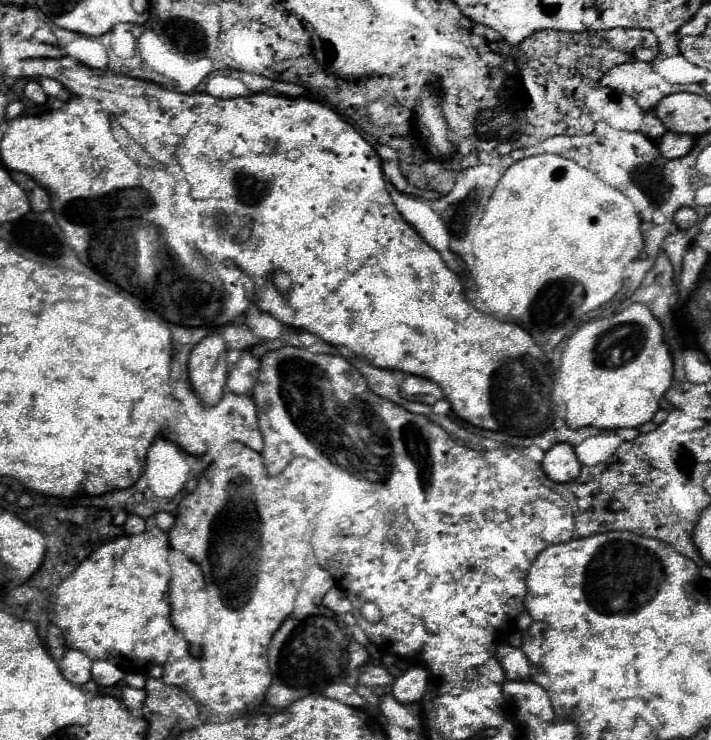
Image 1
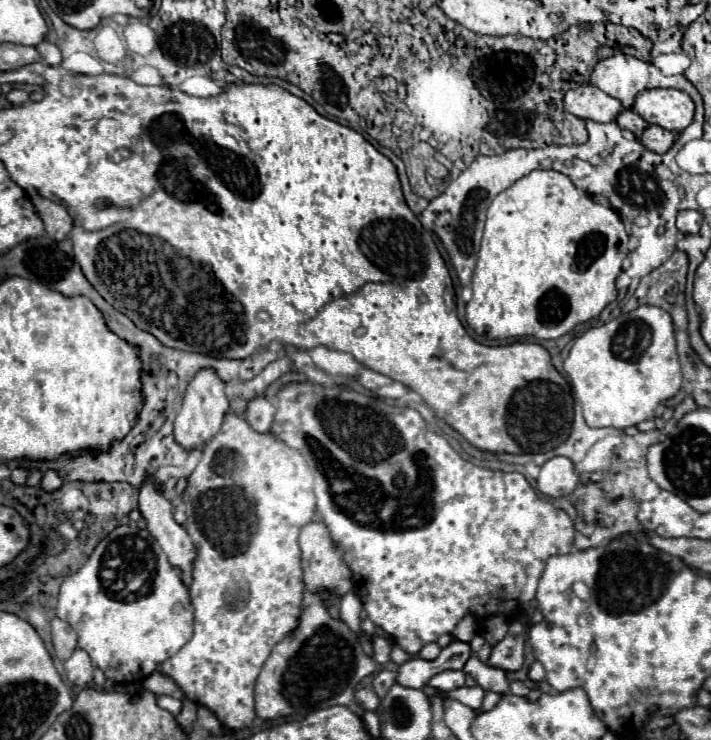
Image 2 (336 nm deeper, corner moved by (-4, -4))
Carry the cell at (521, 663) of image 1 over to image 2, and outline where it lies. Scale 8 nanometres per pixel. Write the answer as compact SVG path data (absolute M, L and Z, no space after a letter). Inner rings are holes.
M512 621L508 635L492 647L488 665L502 671L518 671L524 665L524 637L526 627L520 621Z

